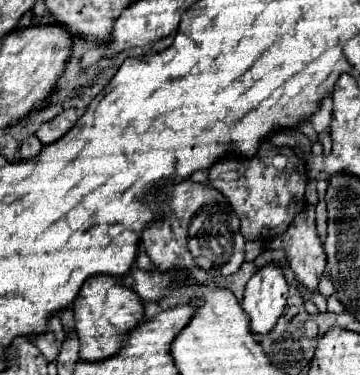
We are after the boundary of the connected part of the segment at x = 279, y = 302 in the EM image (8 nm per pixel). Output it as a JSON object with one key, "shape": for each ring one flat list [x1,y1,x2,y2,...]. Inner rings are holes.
{"shape":[[280,264,262,266,246,284,242,308,250,316,250,330,266,334,278,322,288,298,288,282]]}

